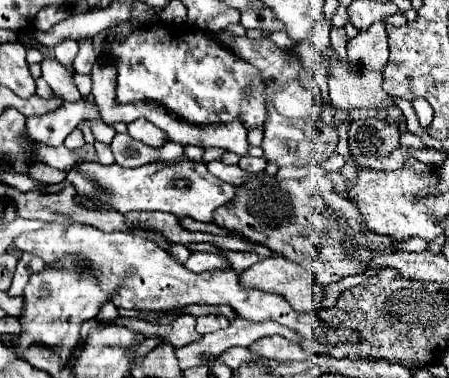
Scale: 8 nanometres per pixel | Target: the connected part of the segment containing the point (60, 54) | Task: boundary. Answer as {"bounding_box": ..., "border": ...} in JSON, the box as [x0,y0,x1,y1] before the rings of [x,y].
{"bounding_box":[53,38,79,66],"border":[[[65,38],[65,40],[61,40],[53,50],[55,50],[55,58],[57,58],[61,64],[71,66],[71,64],[73,64],[73,58],[77,56],[79,46],[77,46],[77,40]]]}

